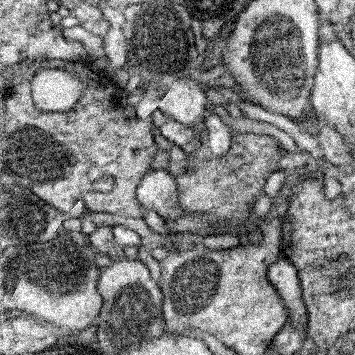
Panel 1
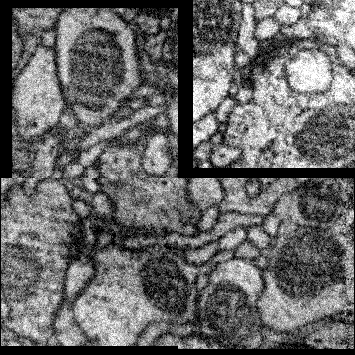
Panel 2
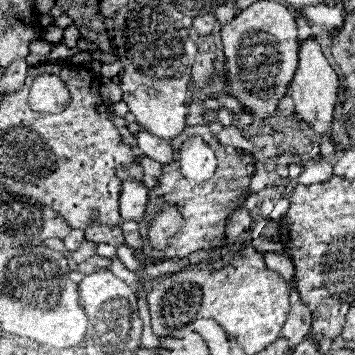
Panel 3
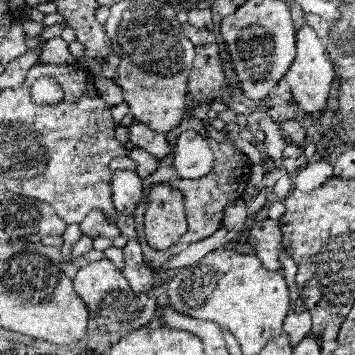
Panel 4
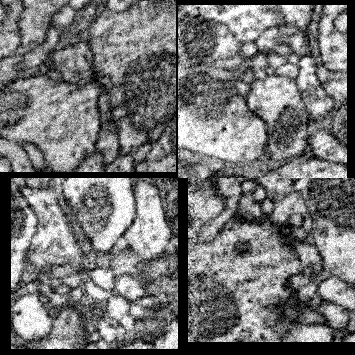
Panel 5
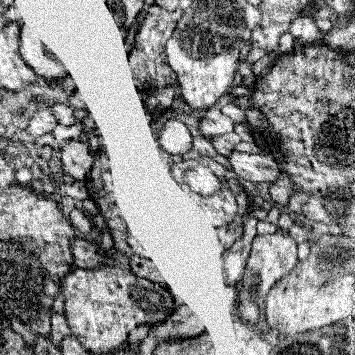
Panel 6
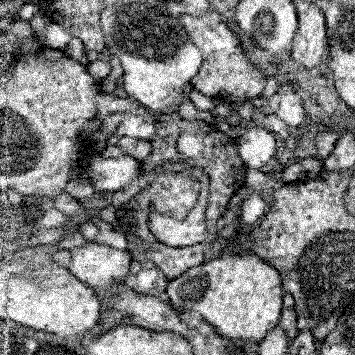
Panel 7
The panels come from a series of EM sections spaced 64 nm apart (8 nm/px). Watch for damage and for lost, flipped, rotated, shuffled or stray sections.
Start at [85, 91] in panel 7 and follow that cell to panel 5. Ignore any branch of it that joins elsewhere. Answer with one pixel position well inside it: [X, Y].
[234, 301]

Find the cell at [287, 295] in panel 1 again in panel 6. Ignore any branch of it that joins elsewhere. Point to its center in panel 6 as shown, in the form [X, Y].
[85, 255]

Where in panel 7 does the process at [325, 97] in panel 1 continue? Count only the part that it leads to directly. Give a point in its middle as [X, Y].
[308, 48]

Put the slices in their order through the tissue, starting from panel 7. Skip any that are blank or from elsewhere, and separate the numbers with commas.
7, 6, 5, 4, 3, 2, 1

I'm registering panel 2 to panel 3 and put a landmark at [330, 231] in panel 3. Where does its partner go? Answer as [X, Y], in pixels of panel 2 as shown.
[33, 232]

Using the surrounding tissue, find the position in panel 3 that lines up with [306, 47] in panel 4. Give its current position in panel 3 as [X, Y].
[306, 51]

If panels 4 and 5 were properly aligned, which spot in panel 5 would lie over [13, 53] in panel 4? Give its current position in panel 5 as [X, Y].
[209, 210]

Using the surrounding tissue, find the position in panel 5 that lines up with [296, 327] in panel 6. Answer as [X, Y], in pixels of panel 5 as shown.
[231, 156]

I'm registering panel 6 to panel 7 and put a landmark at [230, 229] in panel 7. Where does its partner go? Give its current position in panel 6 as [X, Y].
[104, 240]

